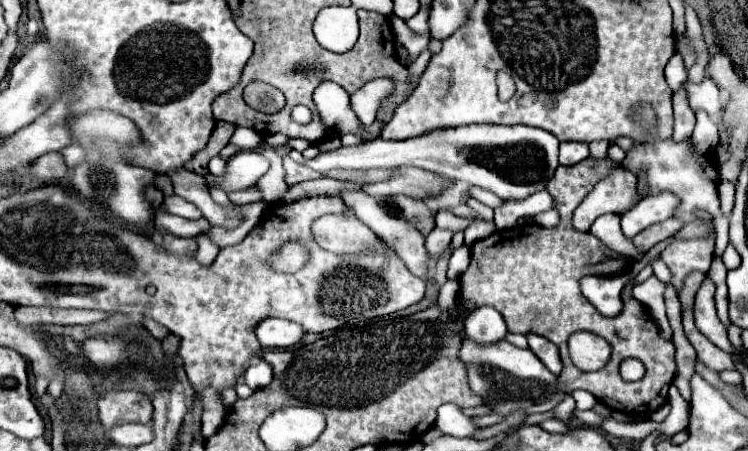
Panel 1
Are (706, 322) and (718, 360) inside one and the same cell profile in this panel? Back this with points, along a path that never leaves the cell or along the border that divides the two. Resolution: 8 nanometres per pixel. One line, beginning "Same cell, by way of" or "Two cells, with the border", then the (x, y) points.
Two cells, with the border (692, 309), (696, 328), (719, 349), (731, 354)

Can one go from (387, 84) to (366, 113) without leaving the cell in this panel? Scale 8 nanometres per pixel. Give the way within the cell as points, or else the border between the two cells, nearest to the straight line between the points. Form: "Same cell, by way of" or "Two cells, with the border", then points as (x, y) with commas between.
Same cell, by way of (371, 96)

